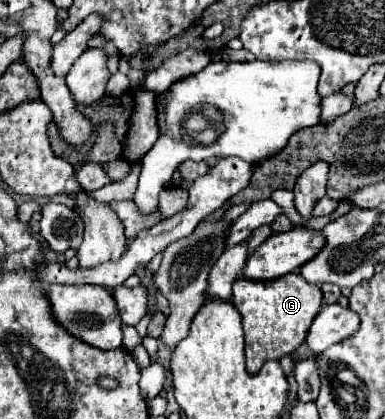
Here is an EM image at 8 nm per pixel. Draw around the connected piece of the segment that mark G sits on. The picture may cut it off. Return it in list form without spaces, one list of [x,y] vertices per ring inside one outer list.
[[[289,273],[273,281],[237,279],[233,283],[233,305],[243,319],[247,373],[257,375],[267,361],[291,355],[305,341],[311,321],[323,307],[323,293],[307,283],[301,273]]]

